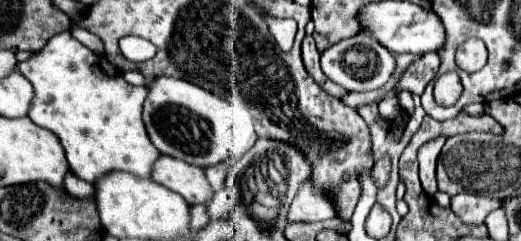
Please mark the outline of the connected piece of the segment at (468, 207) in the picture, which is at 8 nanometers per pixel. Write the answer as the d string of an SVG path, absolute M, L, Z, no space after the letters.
M461 192L451 196L451 210L465 222L465 224L483 224L487 214L501 206L499 200L491 200L485 196Z

